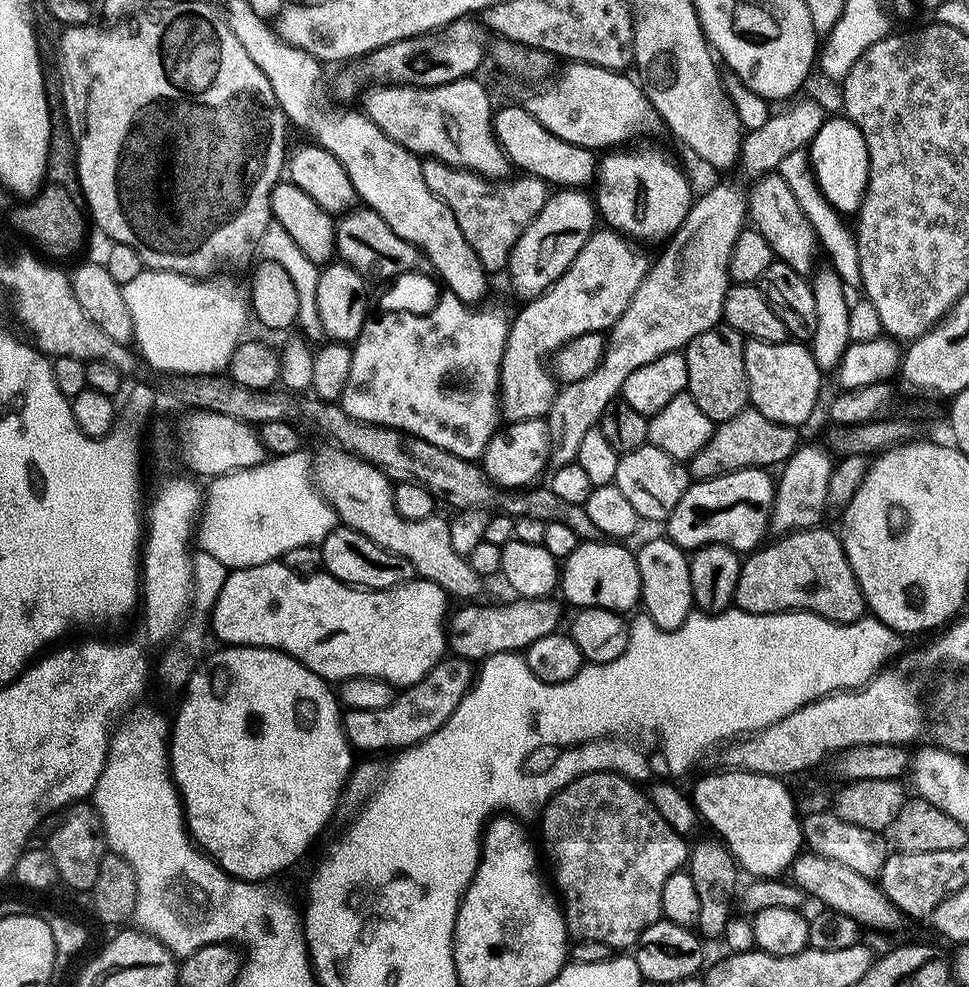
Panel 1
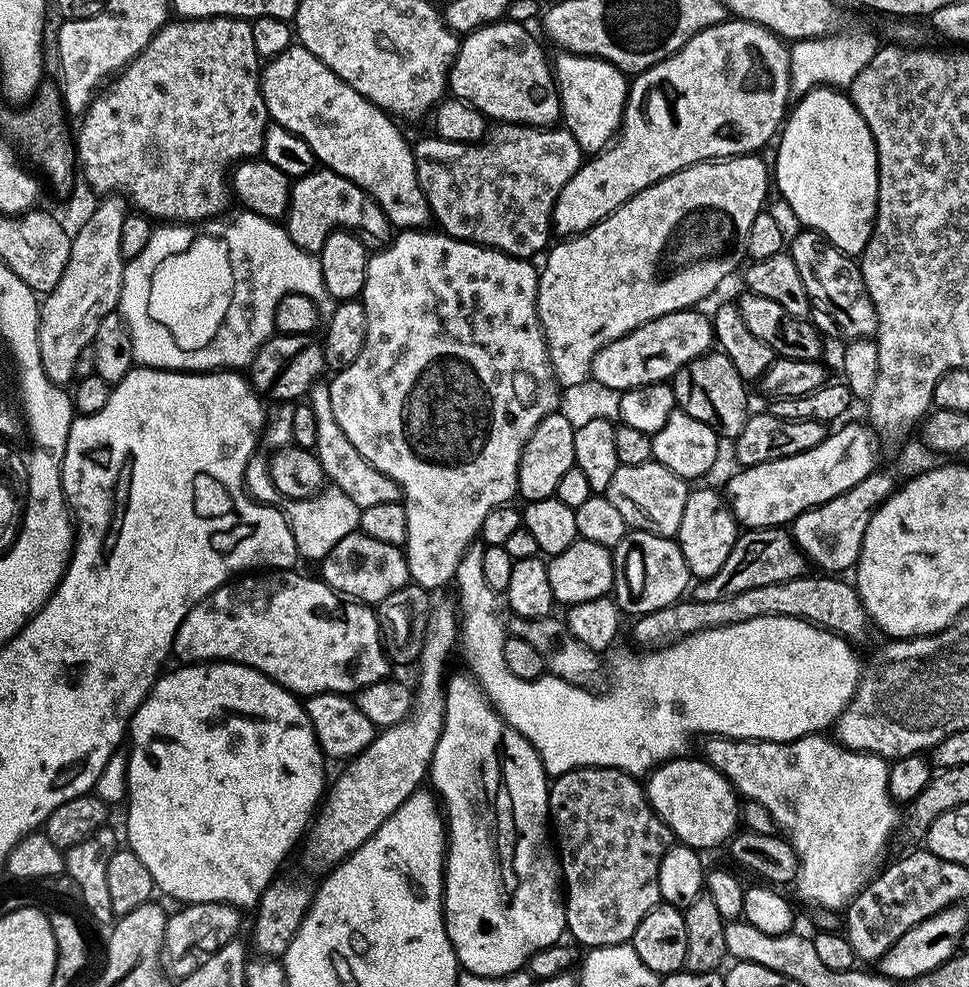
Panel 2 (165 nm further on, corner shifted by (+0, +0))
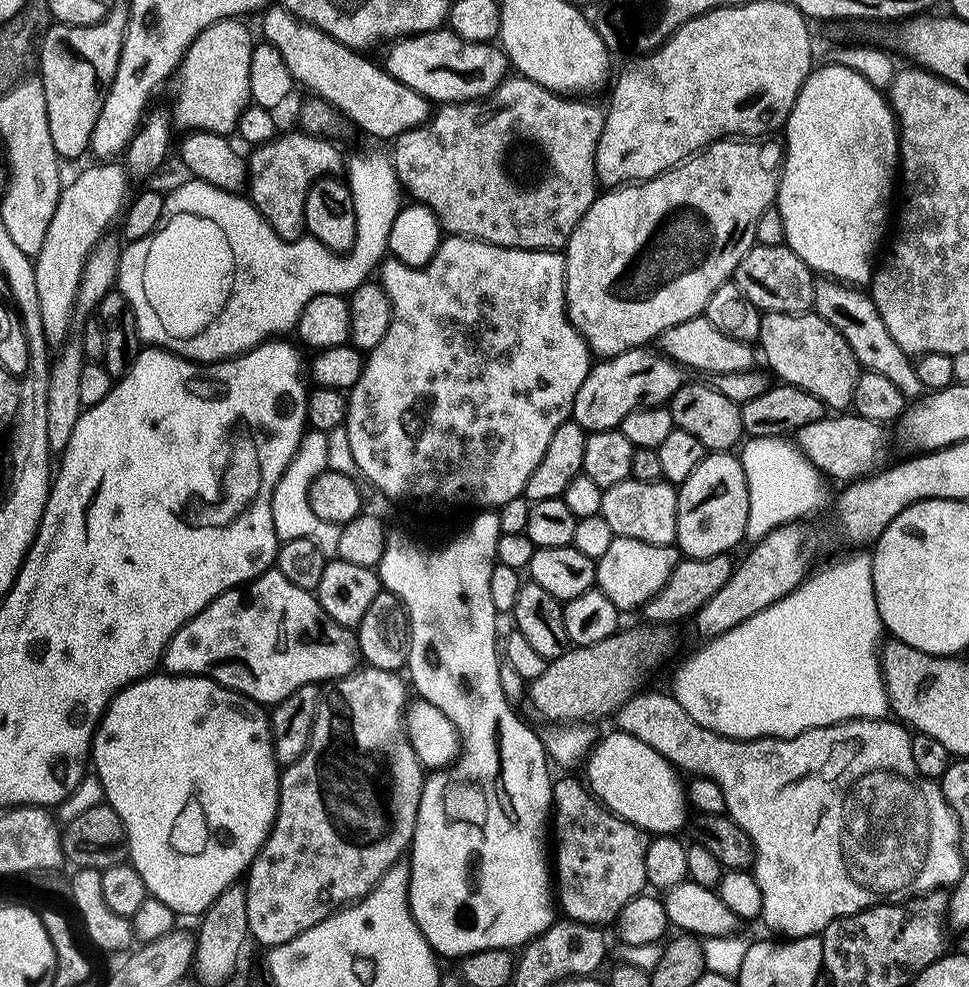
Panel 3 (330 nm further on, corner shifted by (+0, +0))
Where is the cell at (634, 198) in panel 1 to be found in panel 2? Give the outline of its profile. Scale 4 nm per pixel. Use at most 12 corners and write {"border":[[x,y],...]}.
{"border":[[597,56],[554,60],[563,127],[581,153],[624,122],[629,77]]}

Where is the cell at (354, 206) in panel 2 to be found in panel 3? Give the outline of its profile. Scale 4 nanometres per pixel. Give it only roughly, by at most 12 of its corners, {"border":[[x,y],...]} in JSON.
{"border":[[277,135],[247,157],[250,199],[283,240],[337,171],[331,139]]}

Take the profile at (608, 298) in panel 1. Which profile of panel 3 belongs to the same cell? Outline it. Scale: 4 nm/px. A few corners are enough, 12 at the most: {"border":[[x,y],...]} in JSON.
{"border":[[725,138],[604,190],[566,245],[597,357],[701,315],[782,148]]}

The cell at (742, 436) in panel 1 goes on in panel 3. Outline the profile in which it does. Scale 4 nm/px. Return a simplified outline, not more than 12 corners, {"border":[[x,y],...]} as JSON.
{"border":[[825,414],[794,443],[825,477],[862,480],[889,463],[885,425]]}

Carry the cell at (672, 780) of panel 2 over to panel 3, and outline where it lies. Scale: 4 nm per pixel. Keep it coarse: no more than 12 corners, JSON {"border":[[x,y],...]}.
{"border":[[612,730],[583,768],[589,792],[643,832],[689,823],[681,773]]}

